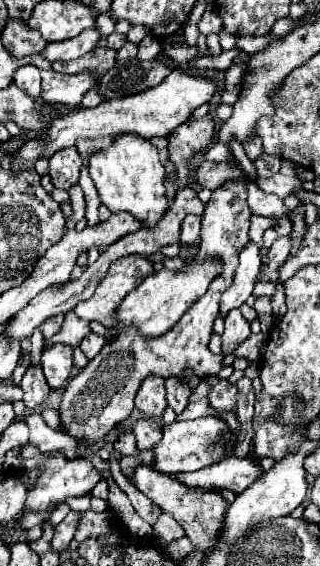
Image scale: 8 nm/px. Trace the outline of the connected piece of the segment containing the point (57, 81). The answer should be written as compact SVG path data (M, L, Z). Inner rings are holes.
M53 69L41 71L41 97L45 101L65 103L65 105L79 105L83 95L95 87L95 75L91 71L79 75L63 75L55 73Z

